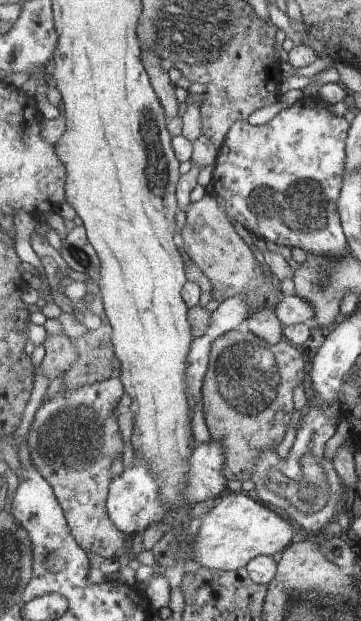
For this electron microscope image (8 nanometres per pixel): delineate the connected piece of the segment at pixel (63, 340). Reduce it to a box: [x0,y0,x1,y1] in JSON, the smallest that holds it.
[37,334,77,380]

